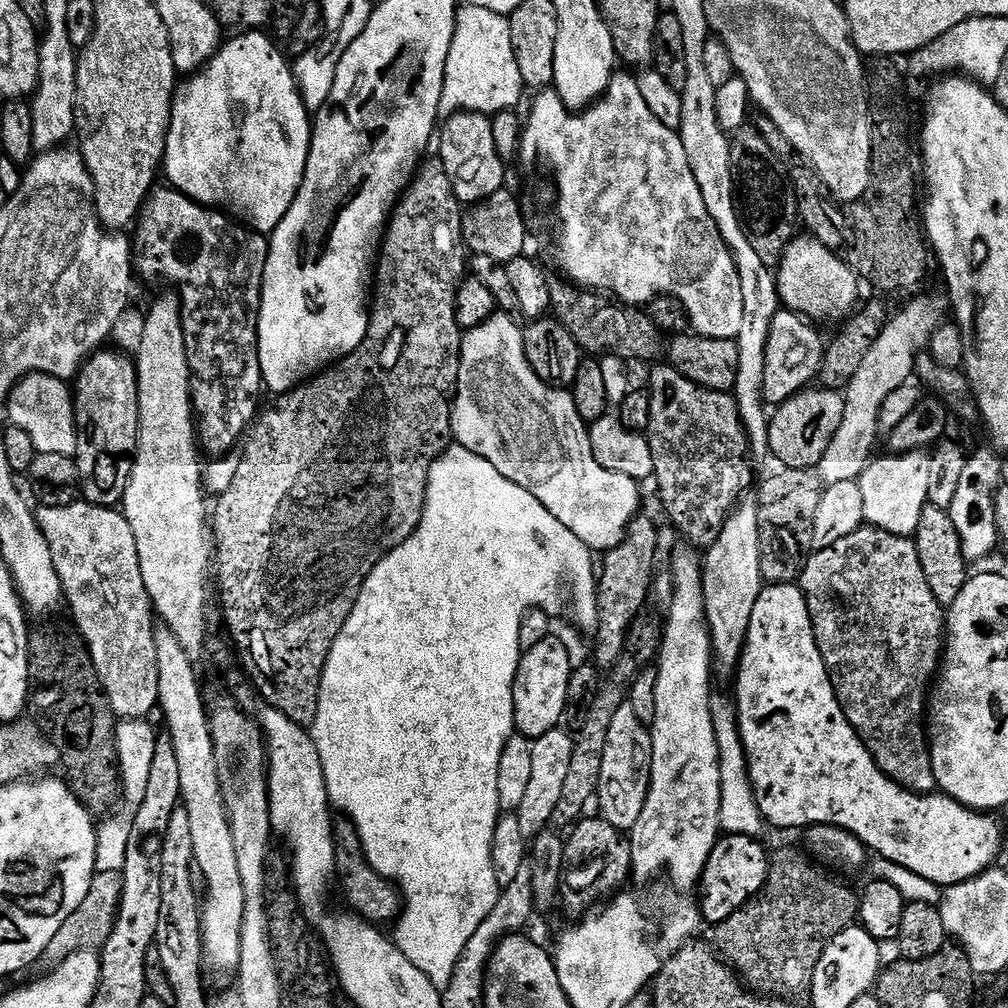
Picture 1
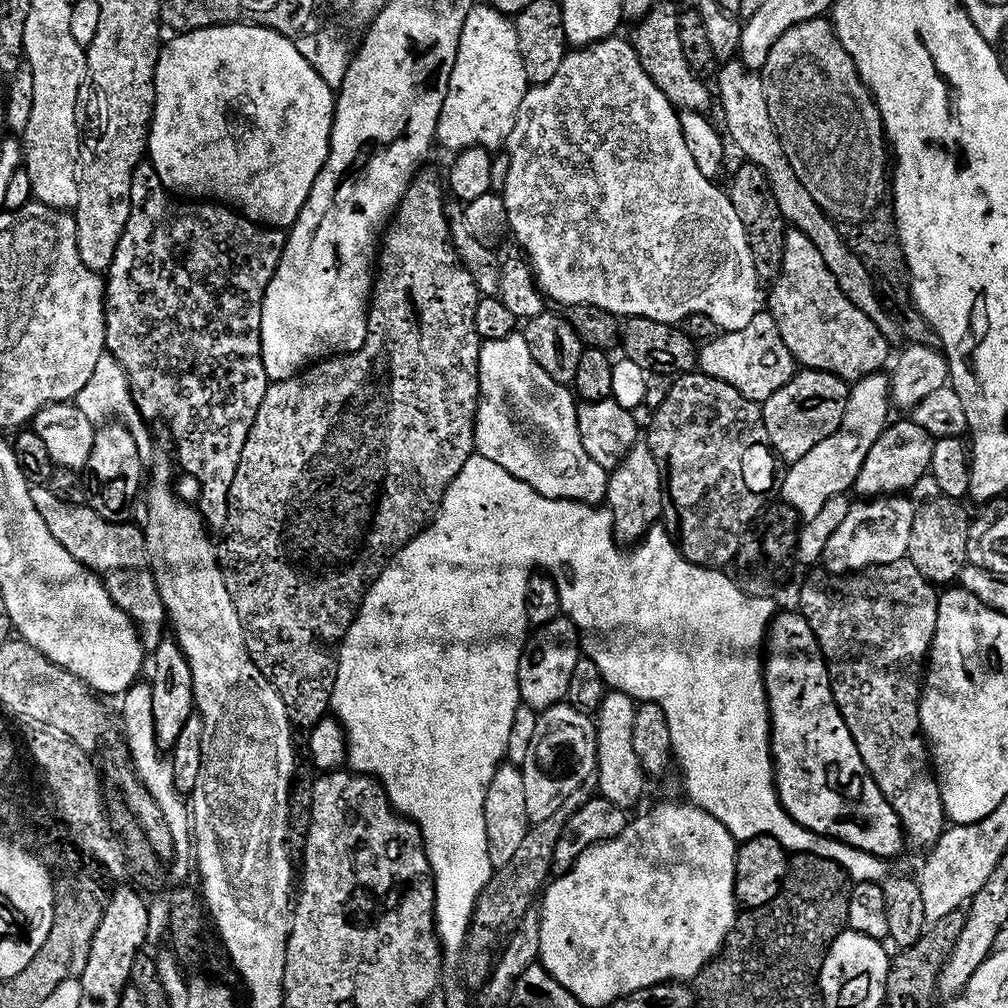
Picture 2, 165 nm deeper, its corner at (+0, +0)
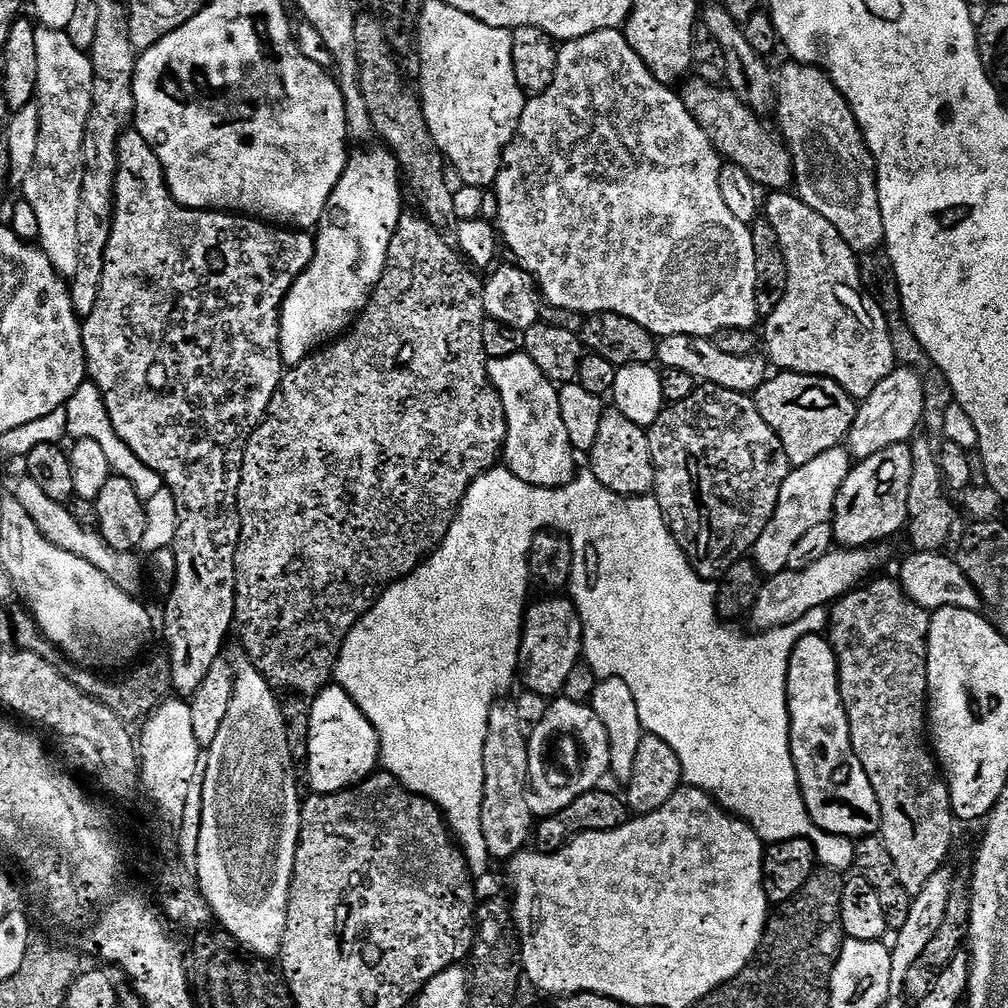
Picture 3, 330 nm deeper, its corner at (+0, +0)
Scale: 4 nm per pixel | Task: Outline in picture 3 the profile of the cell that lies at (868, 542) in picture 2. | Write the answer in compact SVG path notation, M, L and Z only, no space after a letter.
M840 546L827 552L822 558L818 558L814 566L806 566L800 572L785 570L779 572L777 576L767 577L761 583L760 591L756 593L756 601L750 607L750 621L752 620L753 626L756 627L753 629L777 628L802 618L815 608L828 608L841 596L846 596L857 586L863 585L873 575L871 572L875 570L879 560L879 554L871 547L845 548Z

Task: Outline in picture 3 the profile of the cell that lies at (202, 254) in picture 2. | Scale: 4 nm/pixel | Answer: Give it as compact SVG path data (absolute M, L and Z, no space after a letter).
M129 130L121 136L116 147L116 190L112 205L112 229L110 242L104 255L102 286L98 290L98 302L94 310L83 321L84 357L88 363L87 379L98 386L104 396L104 405L110 422L130 446L130 450L146 466L150 466L164 478L165 485L174 491L177 504L179 542L177 553L176 577L169 591L169 598L164 606L164 638L170 647L166 655L171 666L172 692L180 698L191 698L208 680L228 632L233 631L236 614L236 570L239 559L241 536L240 511L237 510L237 492L241 484L241 468L245 460L245 446L255 434L256 428L264 419L272 395L280 385L285 374L286 365L280 356L280 308L294 282L310 266L316 253L316 241L311 231L289 230L260 219L249 218L243 214L229 214L224 210L196 211L183 208L169 195L168 184L164 179L163 166L160 165L154 150L142 138L142 134Z

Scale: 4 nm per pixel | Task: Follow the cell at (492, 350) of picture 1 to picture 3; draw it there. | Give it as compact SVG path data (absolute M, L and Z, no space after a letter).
M521 350L510 357L488 361L488 377L502 398L506 410L508 437L504 439L503 463L522 482L539 488L562 488L572 483L577 471L577 457L562 422L562 406L557 385L534 366L527 352Z

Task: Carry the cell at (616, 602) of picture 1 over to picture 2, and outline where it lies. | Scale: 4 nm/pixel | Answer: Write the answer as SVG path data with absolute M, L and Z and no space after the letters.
M637 443L626 454L617 468L611 469L608 477L608 499L606 507L612 514L612 529L616 542L621 546L635 546L647 536L651 528L661 523L660 515L666 512L664 475L647 443Z

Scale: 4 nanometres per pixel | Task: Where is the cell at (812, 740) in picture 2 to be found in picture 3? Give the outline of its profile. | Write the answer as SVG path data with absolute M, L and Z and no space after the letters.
M823 635L807 636L802 638L794 646L794 650L790 654L790 666L788 667L788 717L790 718L790 730L792 731L792 761L796 767L798 774L798 782L800 783L800 792L804 796L804 804L808 808L810 818L824 832L829 832L832 836L847 836L849 838L857 838L856 836L876 836L880 831L880 807L878 806L878 798L874 794L874 786L870 786L870 778L866 774L866 770L862 766L862 762L858 762L858 758L854 754L854 746L852 745L852 735L850 734L850 726L848 725L848 715L844 709L842 702L842 694L840 693L840 667L836 665L836 655L831 644Z

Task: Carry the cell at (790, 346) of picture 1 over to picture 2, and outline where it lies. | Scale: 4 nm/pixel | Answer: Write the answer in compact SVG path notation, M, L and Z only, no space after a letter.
M761 310L746 326L746 330L724 332L715 340L707 341L698 352L698 368L710 378L718 378L734 390L738 390L748 400L763 402L768 400L782 386L786 386L798 371L795 358L786 350L786 342L782 342L782 330L778 330L778 322L774 322L771 312Z

